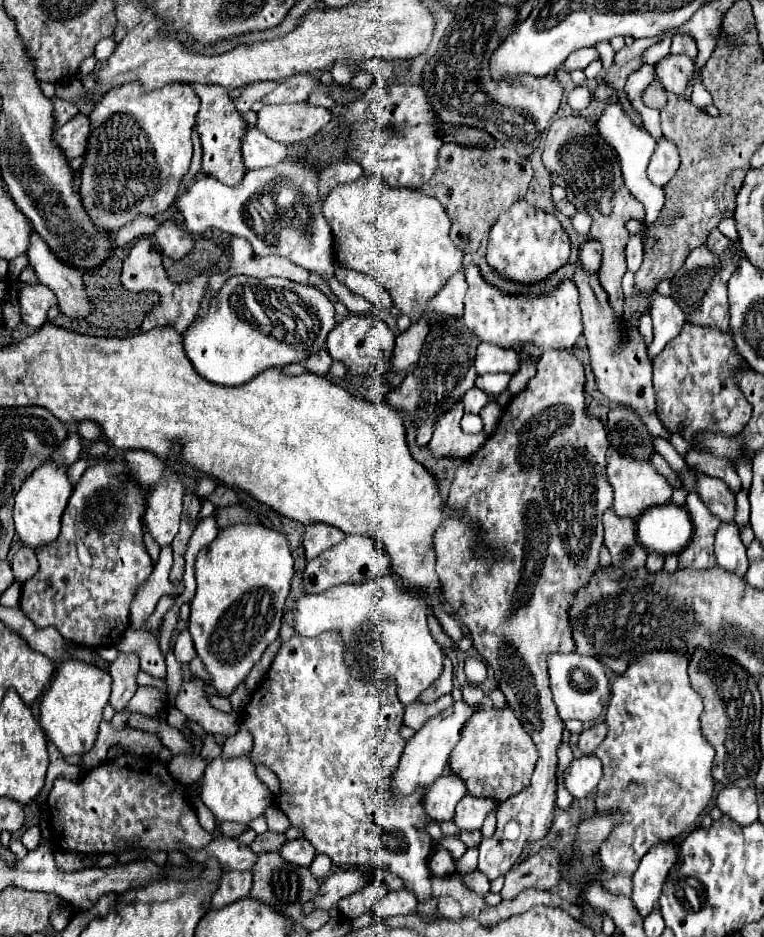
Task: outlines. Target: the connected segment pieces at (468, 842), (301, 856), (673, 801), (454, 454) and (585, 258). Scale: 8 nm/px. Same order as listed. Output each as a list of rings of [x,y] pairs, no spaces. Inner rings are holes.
[[[479,830],[461,832],[461,834],[459,834],[459,838],[465,842],[465,846],[467,846],[467,848],[477,848],[477,846],[481,844],[481,840],[483,840],[483,836],[481,836],[481,832],[479,832]]]
[[[297,838],[297,840],[291,840],[291,842],[283,844],[283,848],[279,850],[279,854],[289,864],[309,866],[313,862],[313,858],[315,858],[315,848],[305,838]]]
[[[653,648],[643,652],[643,656],[635,658],[627,672],[617,674],[611,682],[611,700],[605,710],[607,722],[607,738],[595,750],[595,754],[603,762],[603,778],[597,786],[595,810],[597,814],[619,816],[619,824],[613,826],[609,838],[599,848],[599,862],[603,872],[611,876],[619,876],[623,872],[633,874],[637,870],[639,860],[647,854],[647,850],[661,840],[665,834],[683,834],[689,826],[697,822],[697,818],[707,808],[713,794],[713,778],[711,766],[715,750],[703,740],[699,728],[699,716],[703,712],[701,696],[693,692],[689,676],[687,676],[689,654],[671,650],[671,648]]]
[[[459,402],[437,420],[435,434],[429,442],[429,452],[433,458],[467,458],[483,446],[487,436],[465,434],[461,429],[461,418],[463,418],[463,404]]]
[[[587,240],[579,250],[579,264],[587,268],[587,272],[597,272],[601,266],[601,244],[595,240]]]

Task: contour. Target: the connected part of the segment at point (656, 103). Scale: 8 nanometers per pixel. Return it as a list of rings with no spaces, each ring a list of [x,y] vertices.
[[[653,80],[647,90],[643,90],[641,100],[645,106],[651,108],[663,108],[665,106],[665,94],[663,94],[663,86],[659,80]]]

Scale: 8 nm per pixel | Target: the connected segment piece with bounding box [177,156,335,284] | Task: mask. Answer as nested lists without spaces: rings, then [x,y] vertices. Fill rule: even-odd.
[[[285,158],[283,162],[279,162],[275,168],[261,168],[261,170],[247,170],[247,176],[243,176],[243,184],[237,184],[235,188],[227,186],[227,184],[219,184],[217,180],[211,180],[209,176],[199,178],[183,196],[179,196],[177,200],[177,208],[183,212],[185,216],[185,228],[191,234],[203,234],[205,228],[219,228],[223,232],[229,232],[233,236],[241,236],[245,238],[251,246],[253,252],[257,256],[283,256],[287,260],[291,260],[293,264],[299,264],[303,268],[307,268],[309,272],[319,274],[319,278],[327,284],[333,276],[335,276],[335,266],[333,266],[333,236],[331,236],[331,228],[321,212],[323,208],[323,200],[319,196],[319,184],[321,184],[321,166],[315,166],[313,160],[309,162],[307,158]],[[261,194],[271,194],[275,200],[275,212],[269,216],[269,224],[265,224],[265,220],[257,216],[259,210],[255,208],[259,204],[259,196]]]

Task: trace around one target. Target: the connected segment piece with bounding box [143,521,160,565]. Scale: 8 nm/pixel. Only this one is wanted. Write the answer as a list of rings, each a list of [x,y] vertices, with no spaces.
[[[143,521],[143,541],[145,542],[145,546],[149,555],[152,559],[153,565],[156,564],[160,554],[160,548],[158,544],[153,540],[152,536],[149,534],[148,528]]]

